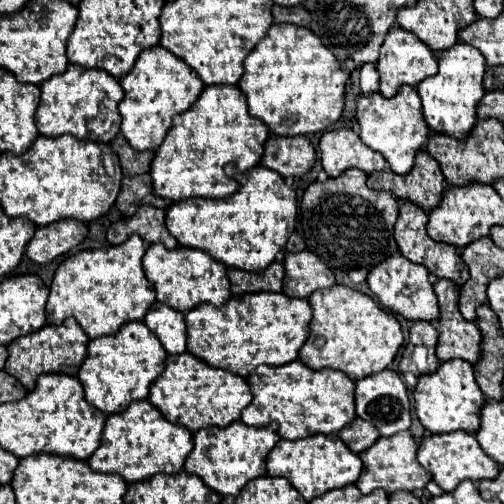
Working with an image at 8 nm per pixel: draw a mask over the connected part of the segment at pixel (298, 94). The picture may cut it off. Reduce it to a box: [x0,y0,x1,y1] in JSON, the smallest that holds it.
[239,24,347,136]

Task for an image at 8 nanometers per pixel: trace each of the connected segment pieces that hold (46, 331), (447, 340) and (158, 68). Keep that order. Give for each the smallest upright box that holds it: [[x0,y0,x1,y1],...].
[[5,318,89,390],[435,280,483,364],[119,46,205,150]]

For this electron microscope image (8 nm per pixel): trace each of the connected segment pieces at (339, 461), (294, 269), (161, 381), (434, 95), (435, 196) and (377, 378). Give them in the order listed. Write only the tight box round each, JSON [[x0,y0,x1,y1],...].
[[267,434,363,502],[283,250,335,298],[149,352,253,432],[417,42,485,140],[367,150,445,212],[355,370,411,436]]

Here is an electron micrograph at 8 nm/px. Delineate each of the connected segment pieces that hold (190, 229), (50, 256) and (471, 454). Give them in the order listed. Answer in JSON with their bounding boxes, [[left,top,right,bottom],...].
[[167,166,297,272],[27,220,87,264],[417,432,499,492]]

